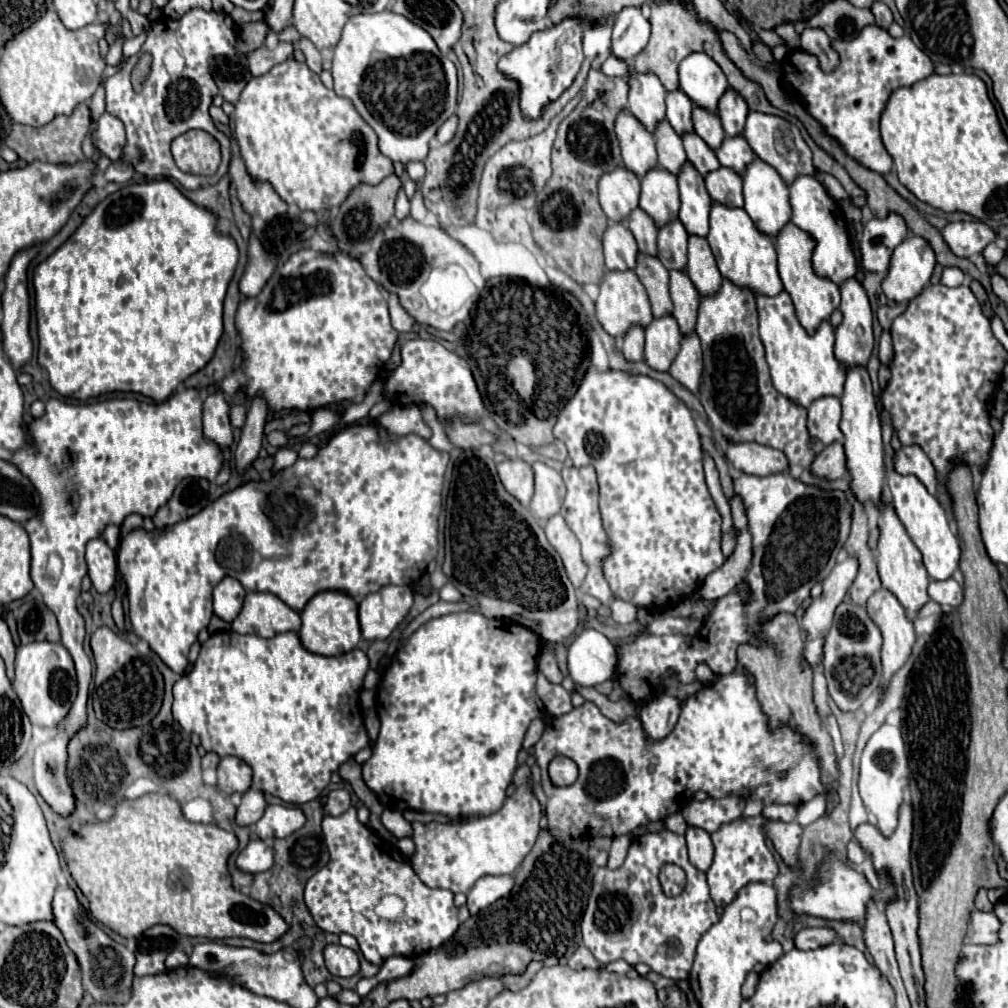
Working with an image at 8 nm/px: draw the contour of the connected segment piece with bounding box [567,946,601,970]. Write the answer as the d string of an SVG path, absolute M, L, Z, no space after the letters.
M579 946L575 950L575 954L569 958L567 962L573 970L583 970L583 968L599 968L601 964L595 960L595 956L591 956L591 952L585 946Z

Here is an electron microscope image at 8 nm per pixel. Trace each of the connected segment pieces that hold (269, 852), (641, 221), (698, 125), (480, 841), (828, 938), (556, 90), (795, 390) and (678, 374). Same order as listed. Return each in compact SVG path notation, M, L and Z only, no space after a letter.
M251 840L245 850L235 858L235 866L245 874L259 874L271 868L273 864L273 848L263 840Z
M635 208L627 216L627 228L633 232L633 236L639 244L639 252L657 254L657 248L655 248L657 226L655 226L655 222L651 220L651 216L647 212L643 212L641 208Z
M699 106L693 108L693 128L699 132L699 136L703 136L703 140L707 140L707 144L711 144L711 148L719 148L719 140L725 136L721 118L715 112Z
M521 764L515 770L515 792L507 798L505 806L485 818L469 820L467 824L421 824L413 822L413 842L415 852L411 856L411 866L415 874L429 886L429 888L447 888L453 894L467 894L471 886L481 876L501 876L513 874L517 866L523 862L523 856L533 848L535 838L539 834L539 818L541 806L535 794L529 788L531 770L527 764Z
M805 928L797 932L795 936L795 948L799 950L813 950L819 946L831 944L835 938L835 932L829 928Z
M563 18L555 26L533 32L525 44L515 46L507 56L499 60L499 70L519 84L523 114L537 120L543 112L543 104L557 100L561 92L573 84L583 58L581 18Z
M783 290L777 296L757 294L757 312L759 312L759 334L765 346L765 358L769 364L773 386L803 404L805 408L819 396L841 396L845 366L835 358L835 330L825 320L817 328L817 334L807 334L799 324L791 296Z
M695 332L683 334L681 344L679 344L679 352L677 352L677 356L669 368L669 374L673 378L677 378L691 392L697 392L701 370L703 370L703 362L701 362L699 338Z

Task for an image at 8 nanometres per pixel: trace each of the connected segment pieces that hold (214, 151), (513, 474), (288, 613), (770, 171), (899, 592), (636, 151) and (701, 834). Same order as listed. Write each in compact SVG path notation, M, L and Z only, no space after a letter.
M187 130L171 142L171 154L175 164L183 172L211 176L221 162L219 142L205 130Z
M507 460L497 464L499 478L505 486L505 490L517 498L523 506L531 502L533 496L533 470L527 462L521 460Z
M249 592L239 616L231 622L239 634L257 634L273 638L281 632L297 632L301 628L299 612L291 610L271 592Z
M755 158L743 174L743 194L745 194L745 210L749 212L749 216L755 220L757 228L769 236L777 236L779 230L789 222L791 218L791 204L789 204L789 196L787 196L789 188L785 184L785 180L779 176L779 172L769 166L767 162L763 162L761 158Z
M885 494L881 496L881 500L877 504L877 510L879 510L879 518L877 518L877 526L879 526L877 568L879 568L883 588L891 590L899 598L899 602L907 608L907 616L911 620L915 620L919 608L925 602L929 602L929 596L927 596L929 576L927 576L927 570L925 570L925 566L921 562L921 552L911 542L905 526L901 524L901 520L899 520L895 508L893 508L893 502Z
M629 110L619 112L615 120L615 132L621 146L623 164L627 164L631 172L643 176L651 164L657 164L655 138Z
M689 826L685 832L687 848L689 848L689 860L695 868L699 870L709 870L711 860L713 860L713 844L711 844L711 834L705 832L703 828Z

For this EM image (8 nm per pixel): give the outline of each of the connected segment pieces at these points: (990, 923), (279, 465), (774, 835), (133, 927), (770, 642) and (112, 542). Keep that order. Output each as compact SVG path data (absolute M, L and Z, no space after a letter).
M973 910L969 916L971 924L971 942L973 944L995 944L995 936L999 932L999 920L995 920L993 912Z
M286 446L280 448L274 456L272 472L278 472L293 465L297 459L298 454L294 449Z
M767 818L763 830L773 842L775 850L783 856L783 860L789 866L793 866L797 862L797 848L799 848L803 828L797 822L781 822L781 820Z
M145 794L137 800L123 800L123 802L115 804L115 812L109 820L105 820L105 822L87 822L87 824L81 826L79 832L69 834L63 840L63 854L65 854L65 860L67 860L67 868L71 872L71 878L77 882L79 890L89 900L89 914L93 918L97 918L99 922L103 922L113 932L125 936L125 938L143 934L147 928L151 928L151 924L171 924L171 928L175 928L179 934L185 934L185 936L201 936L201 938L211 938L211 940L241 936L241 938L251 938L251 940L259 940L259 942L273 942L279 936L283 936L287 930L291 930L291 926L271 906L265 906L265 904L237 892L231 886L231 876L227 872L227 858L235 848L237 848L237 836L233 832L227 832L227 830L219 828L217 824L193 824L193 822L185 820L183 814L181 814L179 802L169 800L167 794L149 794L149 796Z
M781 612L773 618L769 618L765 624L761 624L757 632L759 644L741 644L737 654L736 669L740 666L747 668L757 682L757 696L767 712L771 726L779 724L779 720L791 720L799 732L807 732L815 744L819 744L819 752L823 752L823 784L831 784L839 778L839 768L831 744L831 736L827 732L827 726L823 718L817 714L815 702L813 702L813 672L807 660L803 658L803 634L801 624L795 618L795 614Z
M109 524L109 526L105 528L103 538L105 538L105 542L107 542L113 550L117 550L117 546L119 546L119 534L121 534L121 528L115 526L115 524Z

